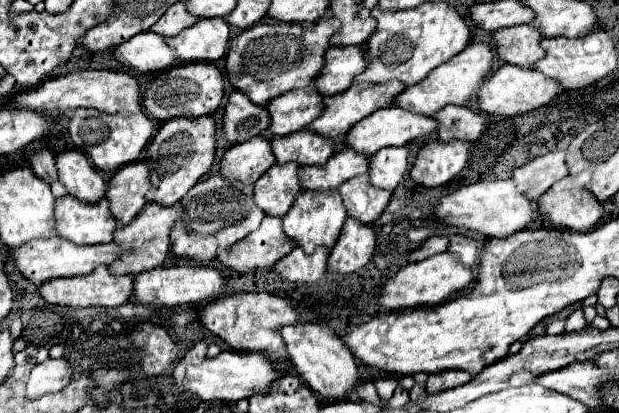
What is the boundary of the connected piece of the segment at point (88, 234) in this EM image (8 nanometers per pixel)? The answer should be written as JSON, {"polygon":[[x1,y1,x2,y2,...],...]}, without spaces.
{"polygon":[[71,195,57,199,55,221,59,235,79,245,109,243,119,225,107,199,89,205]]}

